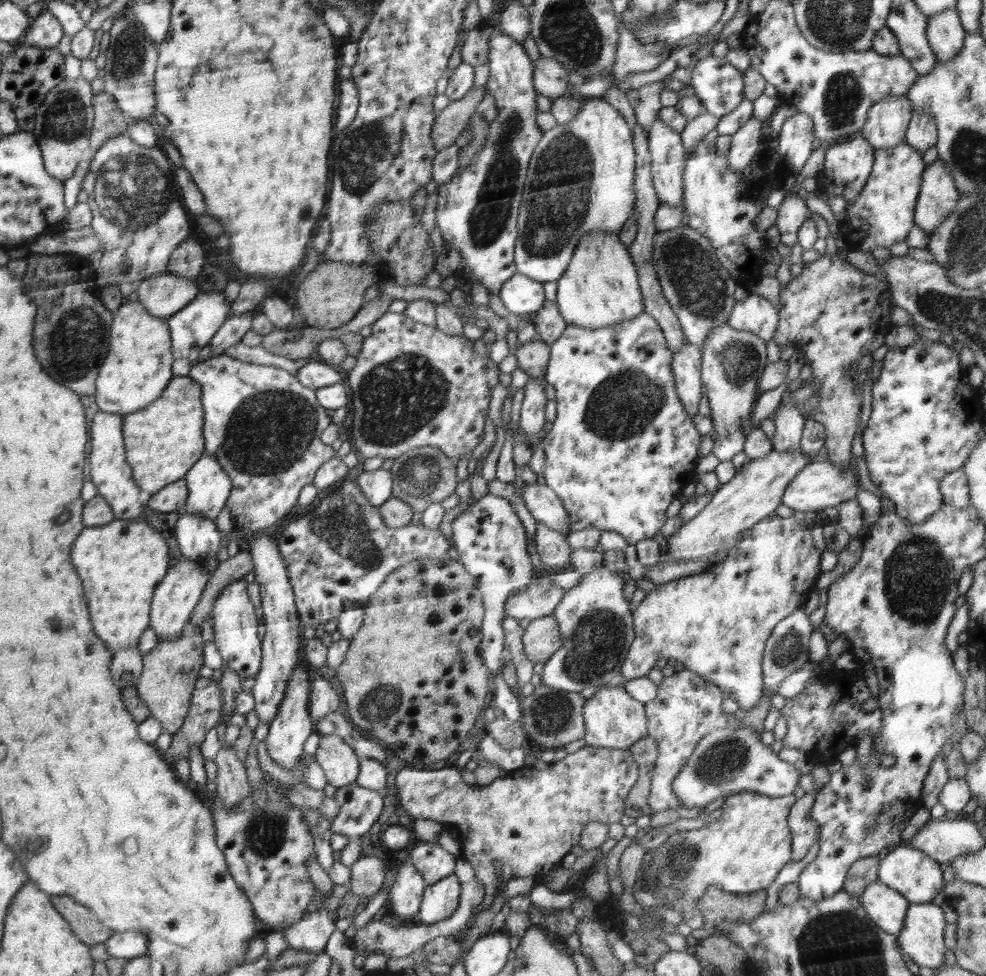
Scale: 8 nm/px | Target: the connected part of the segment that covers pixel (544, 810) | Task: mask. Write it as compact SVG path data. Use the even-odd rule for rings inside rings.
M586 745L576 752L568 753L562 760L550 763L544 770L524 765L487 785L464 784L458 776L457 767L429 770L403 767L396 774L395 785L400 804L408 815L416 819L424 818L448 823L456 829L461 843L461 857L472 865L476 878L483 887L483 901L475 908L473 920L456 934L461 936L472 928L477 914L488 909L494 902L494 898L500 894L502 880L508 882L508 880L532 876L542 881L540 876L548 874L556 862L562 862L562 858L570 852L570 849L578 845L585 824L601 822L610 825L619 822L625 815L626 797L638 777L638 764L628 749L607 749ZM494 862L500 862L502 880L498 878Z

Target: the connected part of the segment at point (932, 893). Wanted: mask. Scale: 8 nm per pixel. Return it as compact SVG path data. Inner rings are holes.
M899 844L895 847L881 860L877 874L878 881L903 894L910 903L930 903L942 890L945 884L944 876L940 869L940 863L916 849L908 844Z

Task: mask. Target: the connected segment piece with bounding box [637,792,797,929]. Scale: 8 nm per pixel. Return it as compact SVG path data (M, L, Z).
M744 792L744 793L734 793L727 797L726 801L722 804L722 815L720 819L708 825L708 827L701 827L699 829L685 830L685 831L675 831L671 837L669 837L664 843L658 845L657 848L648 850L647 855L647 866L642 869L642 877L640 877L640 882L638 882L637 887L642 891L652 891L653 893L658 893L663 899L669 902L670 908L681 912L684 918L684 922L691 926L693 929L702 928L706 926L703 916L701 915L700 906L697 906L699 898L705 890L709 888L710 885L718 885L720 890L725 890L727 893L753 893L754 891L759 891L770 886L778 872L782 869L788 862L791 862L791 830L788 826L788 815L790 814L793 805L797 801L793 794L788 794L781 797L767 797L766 795L754 792Z

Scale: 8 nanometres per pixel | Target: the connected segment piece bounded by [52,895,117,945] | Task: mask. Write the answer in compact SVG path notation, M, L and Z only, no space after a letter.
M53 895L52 903L60 906L58 910L62 910L61 915L69 922L71 931L87 945L102 944L117 932L111 926L105 926L92 909L75 898Z

